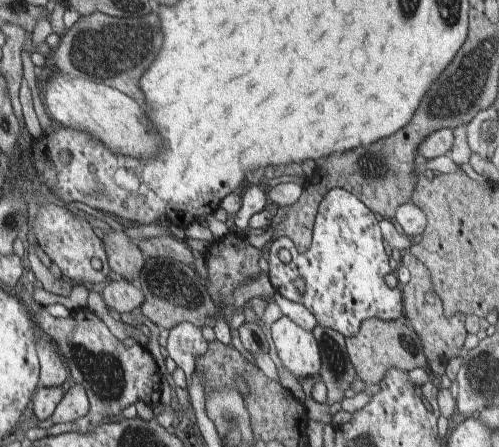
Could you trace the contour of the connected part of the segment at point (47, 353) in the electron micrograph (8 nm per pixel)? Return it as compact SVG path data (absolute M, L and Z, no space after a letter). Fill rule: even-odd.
M47 339L47 341L37 341L38 361L40 364L40 375L38 376L40 385L45 388L60 387L69 380L69 371L56 351L56 346Z

